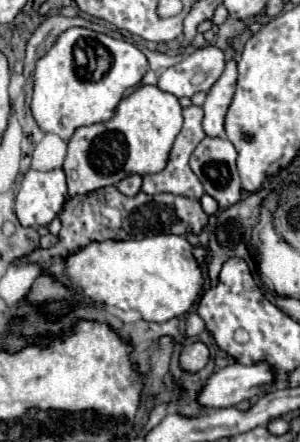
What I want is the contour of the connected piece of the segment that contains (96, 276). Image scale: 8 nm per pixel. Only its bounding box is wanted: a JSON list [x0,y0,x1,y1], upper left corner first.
[63,234,203,322]

